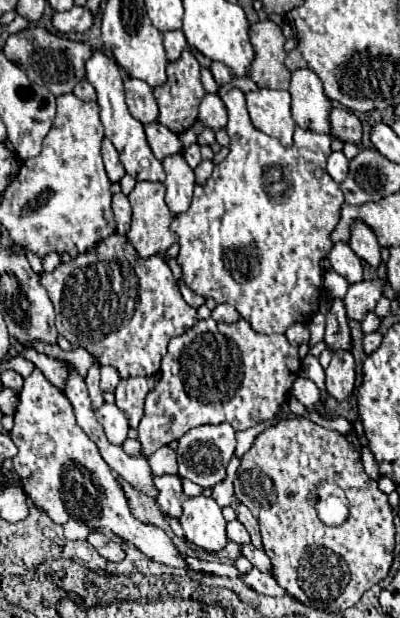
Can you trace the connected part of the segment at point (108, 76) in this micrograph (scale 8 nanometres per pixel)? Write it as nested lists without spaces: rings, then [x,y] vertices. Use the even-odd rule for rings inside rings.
[[[95,50],[93,56],[87,60],[87,80],[97,92],[97,104],[101,108],[101,122],[105,126],[105,136],[113,142],[113,146],[119,152],[121,164],[125,166],[127,174],[131,174],[135,180],[151,180],[151,182],[163,182],[165,172],[161,162],[151,154],[151,146],[147,144],[143,124],[135,120],[125,104],[125,94],[123,94],[123,82],[119,68],[115,60],[111,60],[105,52]]]

